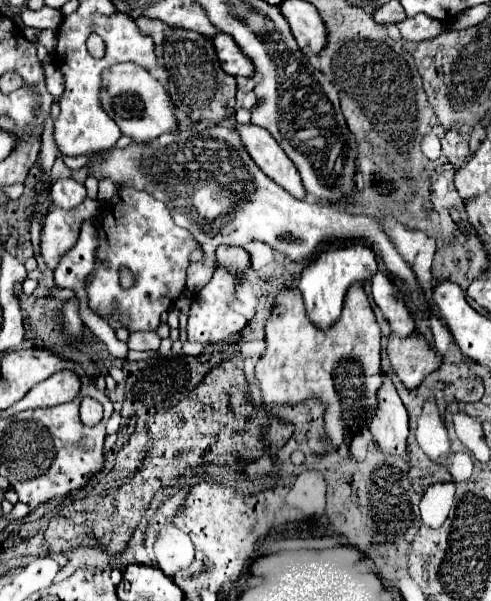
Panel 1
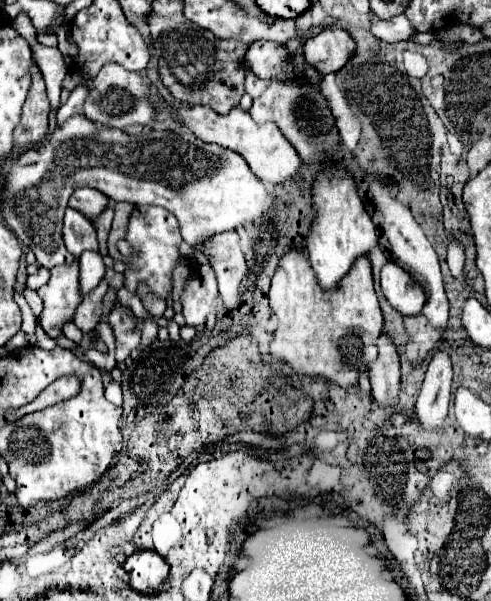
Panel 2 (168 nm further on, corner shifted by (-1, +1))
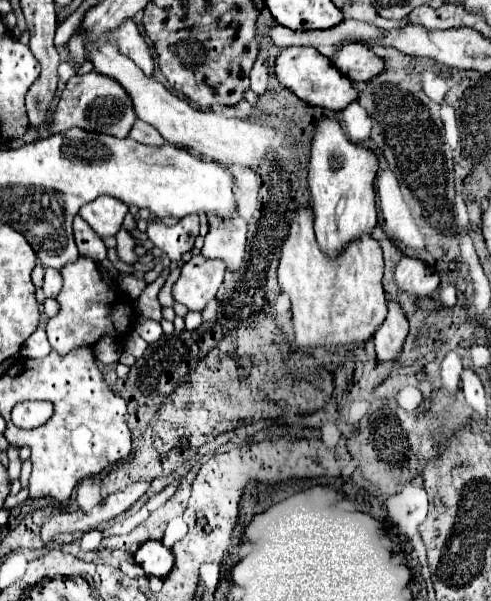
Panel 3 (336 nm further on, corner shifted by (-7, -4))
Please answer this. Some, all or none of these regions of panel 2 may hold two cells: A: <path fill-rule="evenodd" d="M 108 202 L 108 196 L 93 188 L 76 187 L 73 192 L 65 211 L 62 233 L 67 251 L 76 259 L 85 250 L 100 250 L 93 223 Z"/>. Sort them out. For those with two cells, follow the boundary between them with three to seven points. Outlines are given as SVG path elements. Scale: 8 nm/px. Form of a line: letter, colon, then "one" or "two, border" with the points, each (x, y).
A: two, border (68, 207), (76, 209), (92, 223)

